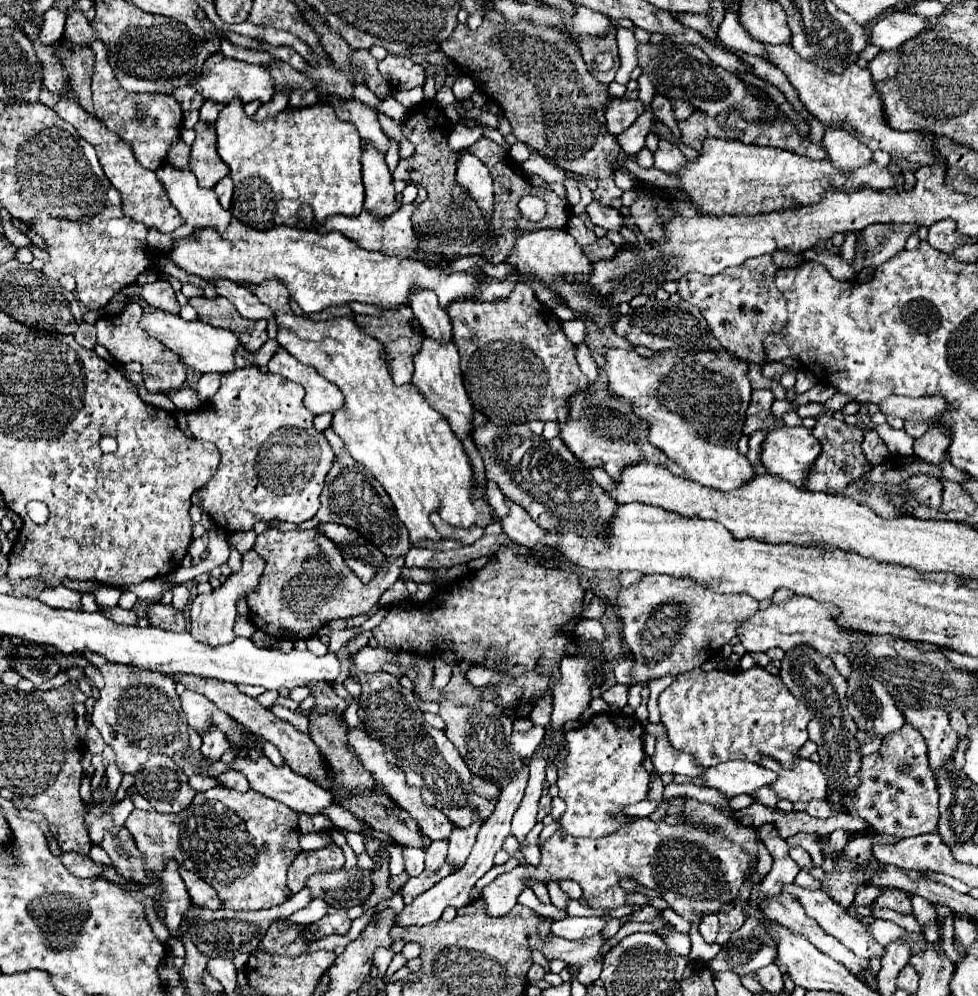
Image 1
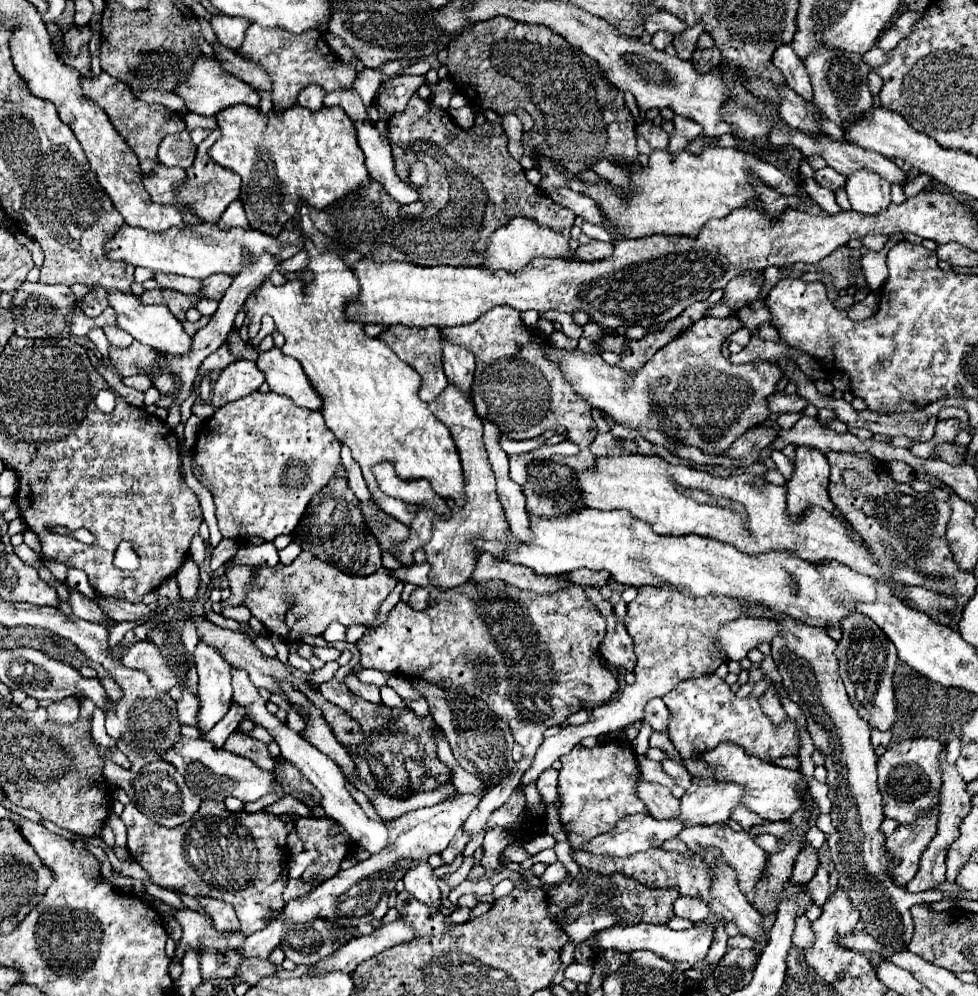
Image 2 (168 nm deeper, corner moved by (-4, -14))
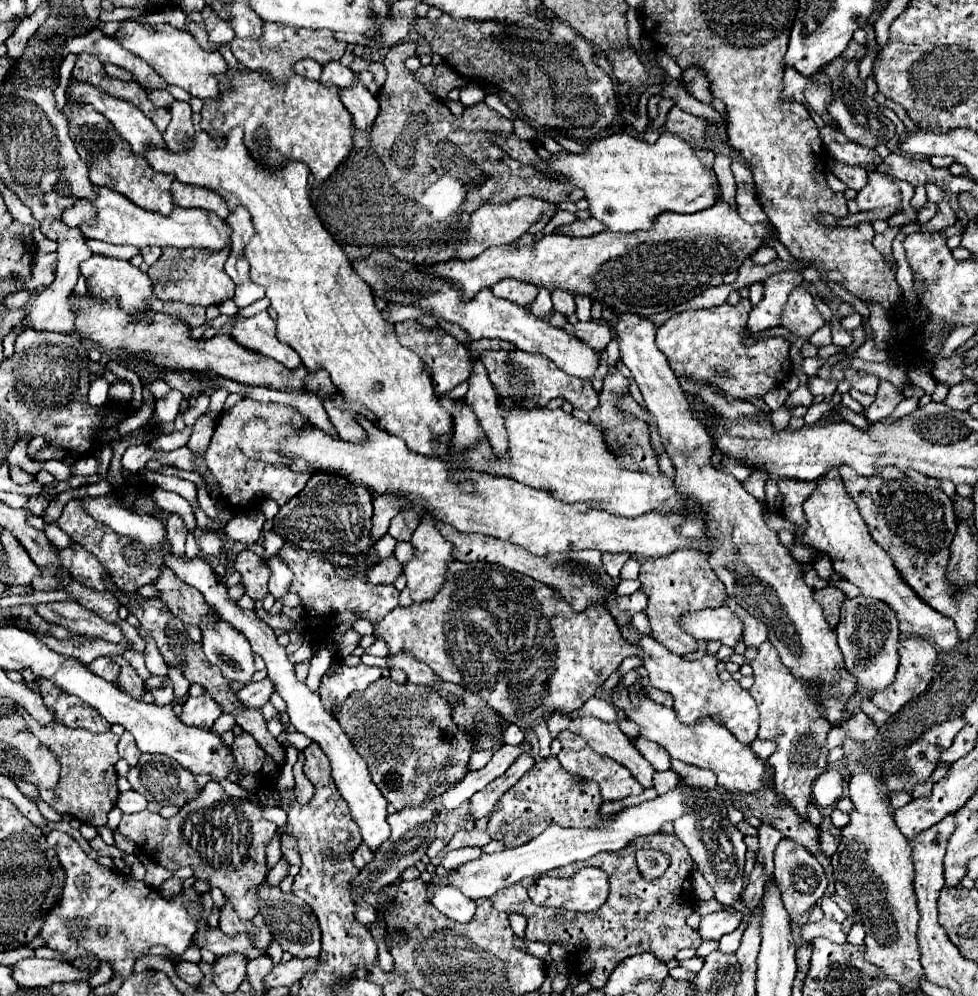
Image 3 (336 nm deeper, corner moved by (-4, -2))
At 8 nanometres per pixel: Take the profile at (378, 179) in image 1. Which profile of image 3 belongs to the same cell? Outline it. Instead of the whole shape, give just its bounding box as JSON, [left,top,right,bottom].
[340,78,378,128]

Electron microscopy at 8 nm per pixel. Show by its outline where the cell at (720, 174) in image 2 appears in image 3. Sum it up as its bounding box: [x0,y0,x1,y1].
[548,132,716,232]

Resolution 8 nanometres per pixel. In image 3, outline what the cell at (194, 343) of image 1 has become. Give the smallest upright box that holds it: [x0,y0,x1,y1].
[80,254,152,314]

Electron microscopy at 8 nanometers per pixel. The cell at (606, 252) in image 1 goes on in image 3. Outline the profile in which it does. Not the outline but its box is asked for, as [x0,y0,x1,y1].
[560,218,606,236]

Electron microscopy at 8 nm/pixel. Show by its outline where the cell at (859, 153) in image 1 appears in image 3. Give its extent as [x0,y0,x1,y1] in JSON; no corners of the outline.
[856,172,902,210]

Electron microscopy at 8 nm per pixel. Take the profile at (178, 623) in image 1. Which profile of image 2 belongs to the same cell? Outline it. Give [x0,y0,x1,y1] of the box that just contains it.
[98,598,150,622]

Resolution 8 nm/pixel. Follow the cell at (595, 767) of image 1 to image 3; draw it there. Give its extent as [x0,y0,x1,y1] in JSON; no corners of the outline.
[558,730,644,802]

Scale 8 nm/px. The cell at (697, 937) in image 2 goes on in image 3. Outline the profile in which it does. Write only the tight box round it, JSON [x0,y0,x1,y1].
[700,910,744,940]

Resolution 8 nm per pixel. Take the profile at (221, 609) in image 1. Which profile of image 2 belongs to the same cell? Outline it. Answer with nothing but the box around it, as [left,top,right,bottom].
[194,640,232,734]

